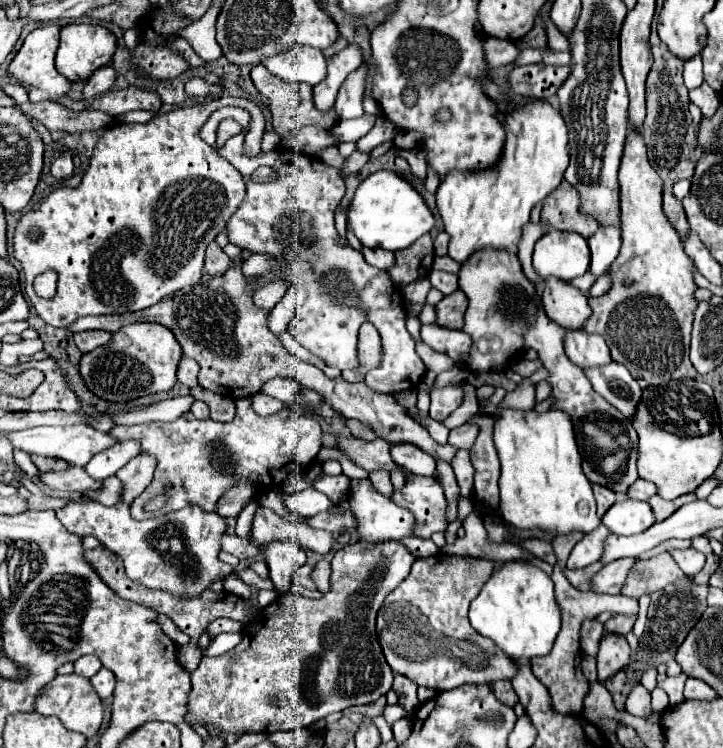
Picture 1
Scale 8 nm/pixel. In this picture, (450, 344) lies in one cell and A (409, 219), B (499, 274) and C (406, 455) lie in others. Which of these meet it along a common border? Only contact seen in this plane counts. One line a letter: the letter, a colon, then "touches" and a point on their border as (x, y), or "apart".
A: apart
B: touches (471, 345)
C: apart

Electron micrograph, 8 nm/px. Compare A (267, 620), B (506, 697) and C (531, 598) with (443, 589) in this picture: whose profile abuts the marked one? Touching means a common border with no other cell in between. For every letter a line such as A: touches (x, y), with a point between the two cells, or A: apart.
A: touches (378, 612)
B: touches (499, 679)
C: touches (478, 631)

